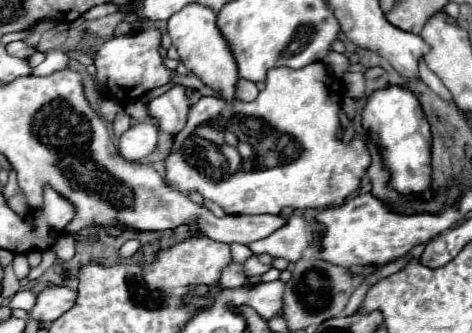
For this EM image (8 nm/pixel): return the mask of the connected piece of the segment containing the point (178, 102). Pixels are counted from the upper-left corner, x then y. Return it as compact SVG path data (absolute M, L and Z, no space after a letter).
M173 85L165 95L155 97L149 103L149 113L153 117L159 117L161 131L177 135L185 127L189 115L187 89L183 85Z

